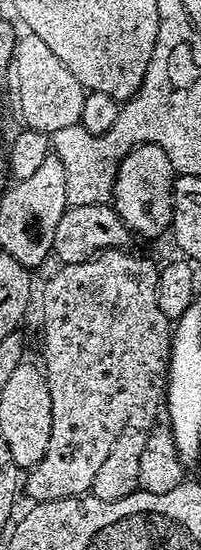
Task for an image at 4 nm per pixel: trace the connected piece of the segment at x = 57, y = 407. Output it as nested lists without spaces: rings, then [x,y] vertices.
[[[126,248],[106,249],[96,257],[90,257],[85,263],[59,265],[54,275],[46,278],[43,285],[43,361],[41,368],[47,375],[49,383],[49,400],[53,403],[53,427],[49,427],[49,447],[41,459],[25,477],[25,493],[32,498],[32,502],[56,501],[66,497],[81,497],[90,490],[93,478],[105,463],[109,451],[113,451],[113,443],[132,431],[147,431],[156,424],[155,421],[164,412],[167,400],[168,373],[171,361],[171,341],[173,321],[161,311],[161,303],[157,303],[157,283],[159,282],[158,264],[154,265],[145,257],[138,257],[135,253],[127,253]]]

